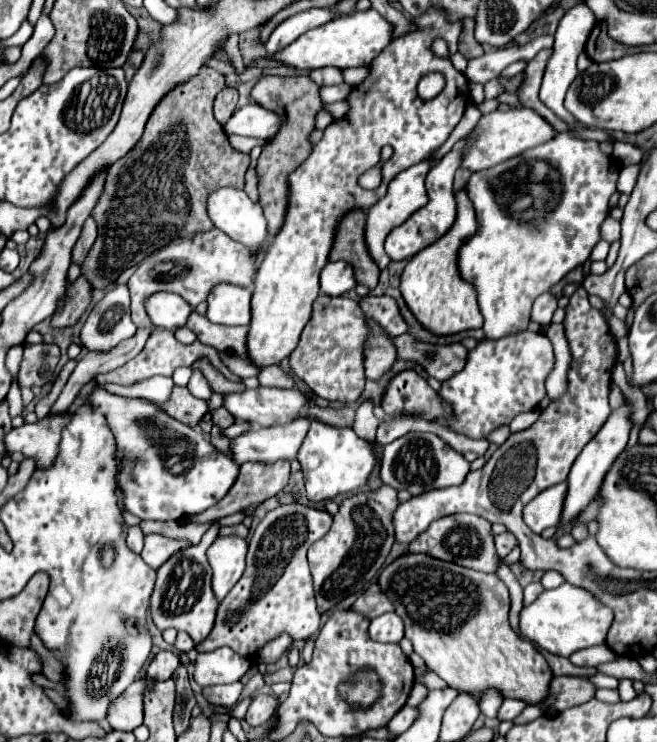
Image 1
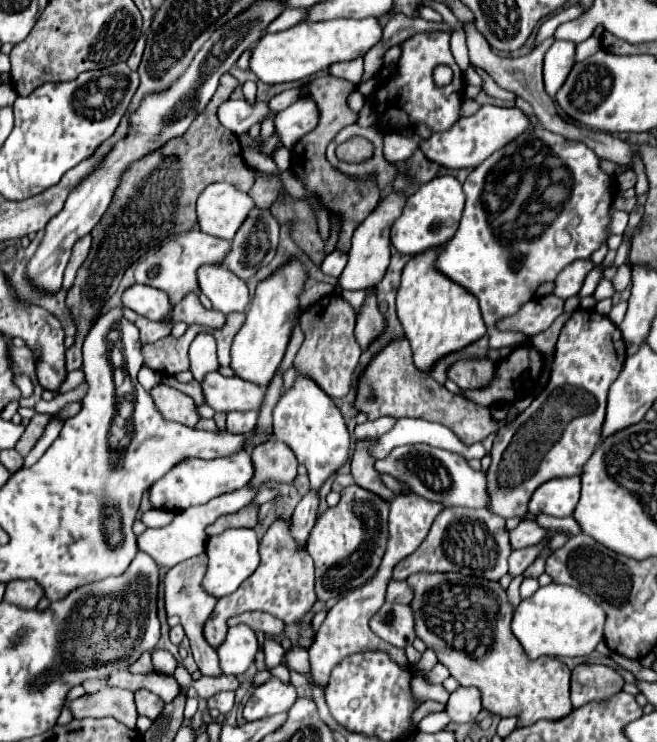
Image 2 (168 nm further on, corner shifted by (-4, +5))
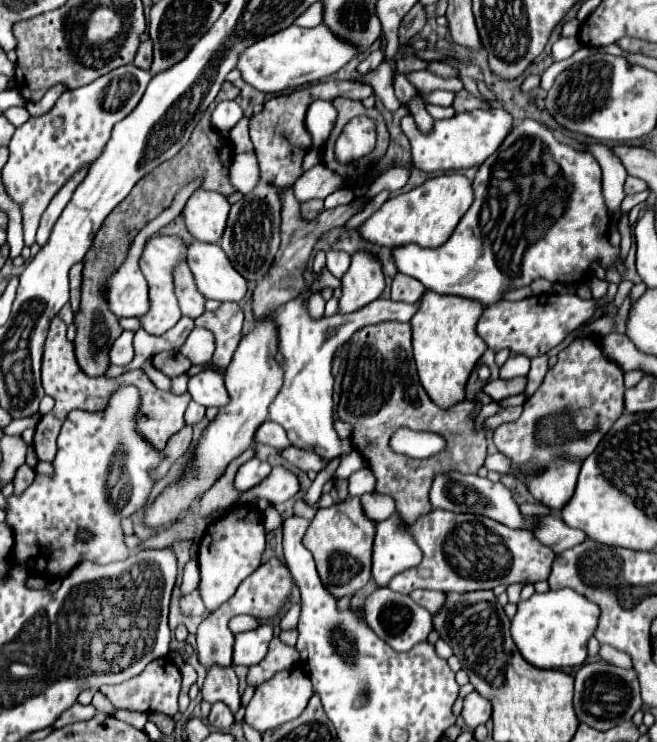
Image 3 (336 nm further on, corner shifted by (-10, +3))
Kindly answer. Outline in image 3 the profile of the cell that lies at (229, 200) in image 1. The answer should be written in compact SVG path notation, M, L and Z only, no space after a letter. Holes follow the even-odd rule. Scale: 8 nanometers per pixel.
M197 189L185 203L181 217L185 221L187 231L205 243L219 243L219 235L223 235L223 227L227 223L229 203L225 195L215 191Z

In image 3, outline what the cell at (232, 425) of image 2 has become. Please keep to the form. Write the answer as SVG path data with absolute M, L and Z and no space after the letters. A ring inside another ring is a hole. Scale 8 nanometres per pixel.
M265 421L263 427L259 427L259 431L257 431L257 435L255 435L255 441L265 443L265 445L269 445L269 447L275 447L275 449L279 449L279 451L283 451L285 447L291 445L289 439L287 439L287 435L285 435L285 431L283 431L283 427L279 427L279 425L273 423L273 421Z

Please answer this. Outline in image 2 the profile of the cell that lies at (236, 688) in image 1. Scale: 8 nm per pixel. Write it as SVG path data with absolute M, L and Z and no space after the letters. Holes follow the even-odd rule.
M223 691L223 693L217 693L213 697L207 699L207 705L209 709L219 709L223 715L229 713L233 709L233 703L235 703L235 693L233 691Z

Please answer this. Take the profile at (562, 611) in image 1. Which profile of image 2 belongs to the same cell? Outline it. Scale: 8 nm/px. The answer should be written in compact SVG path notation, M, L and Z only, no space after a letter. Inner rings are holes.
M551 583L539 587L535 595L523 599L515 609L511 631L523 645L531 659L551 655L551 657L587 657L595 651L597 643L603 641L605 611L585 593L575 587Z

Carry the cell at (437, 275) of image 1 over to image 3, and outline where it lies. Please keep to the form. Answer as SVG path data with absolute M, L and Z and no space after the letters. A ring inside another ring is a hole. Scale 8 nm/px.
M427 291L419 301L413 325L413 353L423 389L439 407L453 407L465 401L467 379L485 353L487 345L479 339L475 325L483 313L483 305L471 299L455 299L453 295L431 295Z

